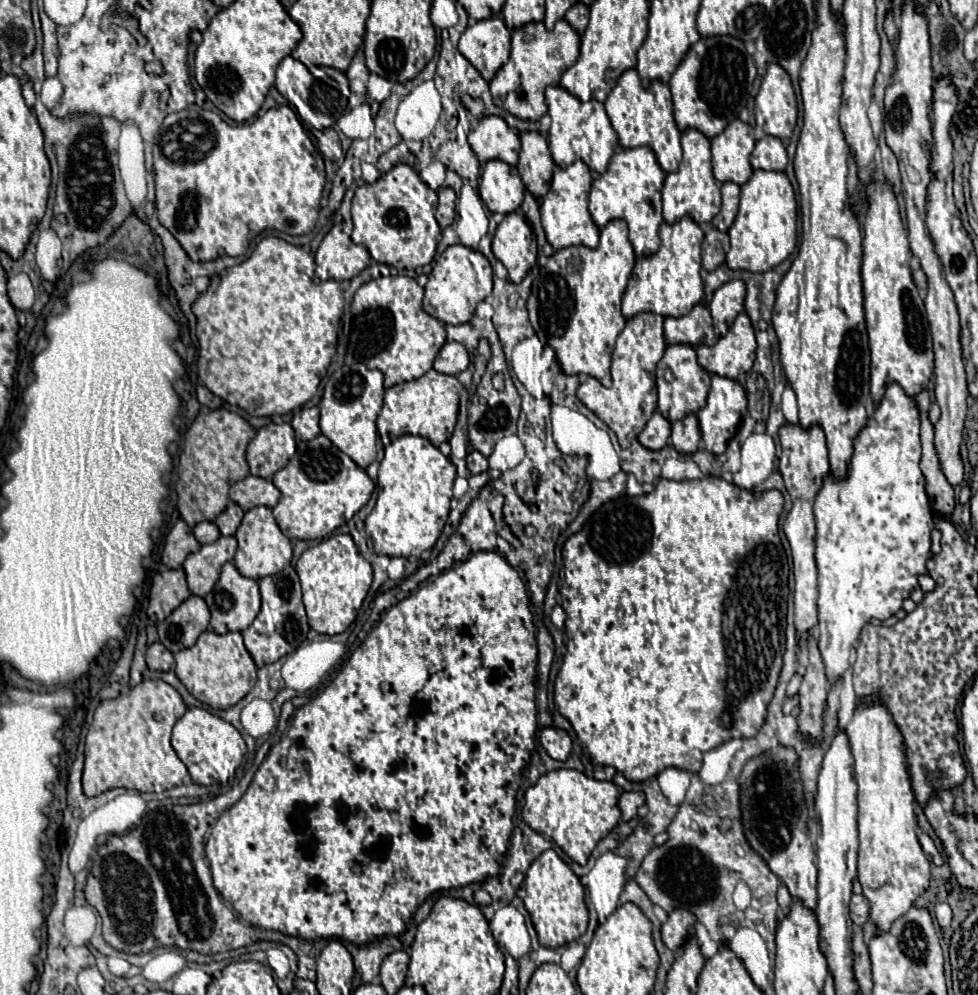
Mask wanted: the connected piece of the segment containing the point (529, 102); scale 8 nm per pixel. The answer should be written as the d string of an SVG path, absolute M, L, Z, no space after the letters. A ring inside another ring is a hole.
M560 20L560 24L556 24L552 32L548 32L542 22L532 22L524 28L516 28L512 36L514 40L510 60L492 78L489 83L490 92L494 103L512 116L536 122L548 110L544 102L544 88L558 86L562 72L578 60L580 36L566 20Z

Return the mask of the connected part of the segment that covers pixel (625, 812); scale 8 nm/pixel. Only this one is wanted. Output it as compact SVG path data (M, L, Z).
M624 792L624 794L620 796L622 820L624 820L624 822L632 820L642 804L644 804L644 794L642 794L642 792Z

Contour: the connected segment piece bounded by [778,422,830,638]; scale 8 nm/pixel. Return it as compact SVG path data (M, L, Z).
M784 424L778 430L778 438L782 444L782 456L778 462L778 470L784 478L786 490L792 498L792 510L784 522L784 534L790 544L792 558L794 558L794 578L796 578L796 592L794 592L794 606L796 606L796 630L798 636L804 638L808 630L816 626L816 598L818 598L818 586L816 586L816 560L814 560L814 498L820 490L820 480L824 480L824 472L828 472L828 448L826 438L820 426L802 428L800 424Z

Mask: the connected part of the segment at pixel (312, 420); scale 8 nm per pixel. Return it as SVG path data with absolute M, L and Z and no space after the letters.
M300 408L294 412L292 418L292 428L294 428L295 437L300 440L312 440L320 434L318 426L318 408Z

